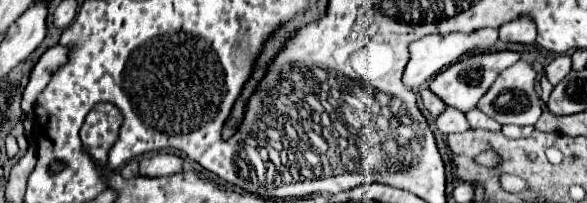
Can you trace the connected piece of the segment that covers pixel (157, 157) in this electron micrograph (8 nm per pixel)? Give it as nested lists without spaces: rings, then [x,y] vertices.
[[[153,152],[141,158],[139,172],[143,176],[169,176],[183,170],[183,158],[167,152]]]

